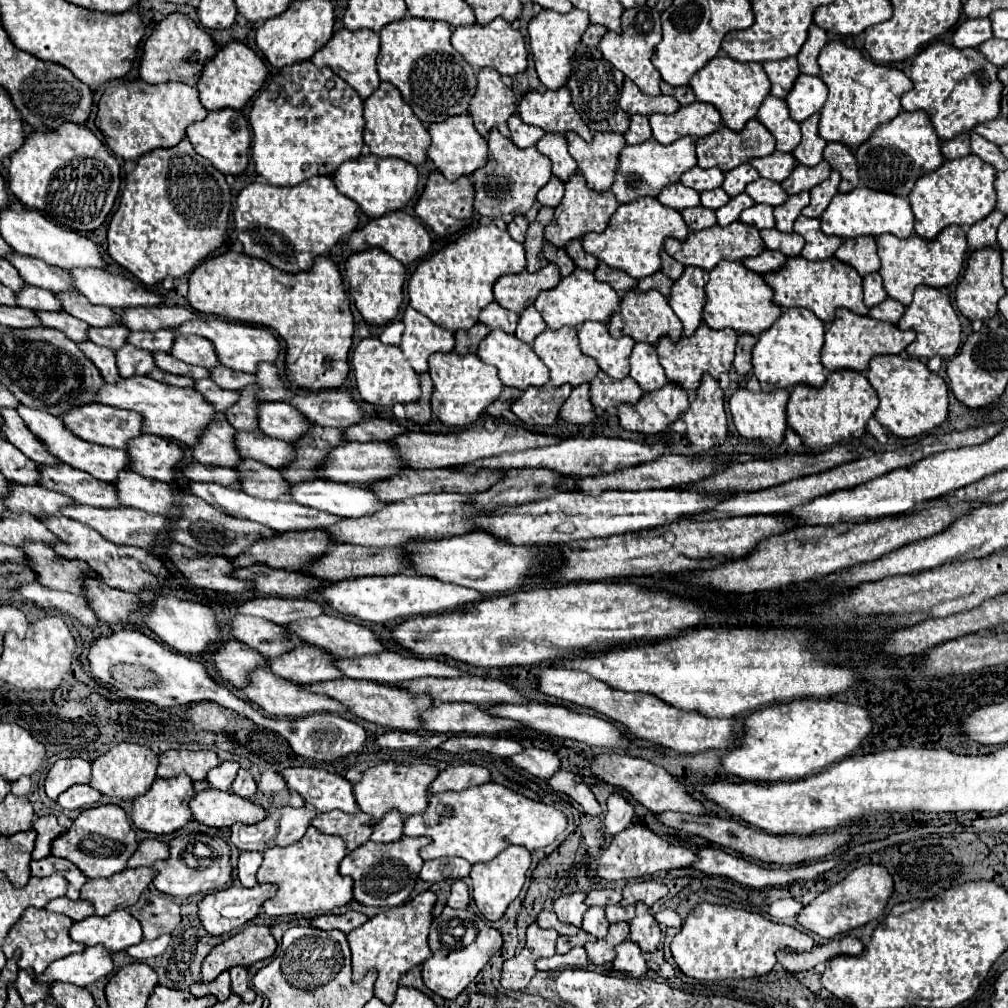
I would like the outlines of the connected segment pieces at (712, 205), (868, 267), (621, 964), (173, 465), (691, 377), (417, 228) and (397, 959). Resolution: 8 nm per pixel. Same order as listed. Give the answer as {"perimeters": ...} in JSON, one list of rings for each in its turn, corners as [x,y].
{"perimeters":[[[[721,187],[717,191],[701,193],[701,205],[707,207],[707,209],[713,209],[713,211],[717,211],[723,205],[727,205],[727,201],[729,201],[729,195]]],[[[849,239],[849,243],[843,241],[843,245],[835,251],[835,259],[851,265],[861,277],[879,271],[881,267],[875,239]]],[[[625,941],[625,943],[619,943],[615,947],[615,961],[613,961],[613,967],[623,973],[623,975],[629,975],[633,979],[641,979],[645,973],[647,973],[647,965],[645,965],[645,959],[643,959],[643,953],[641,949],[631,943],[631,941]]],[[[139,435],[129,441],[129,469],[157,481],[175,481],[177,467],[183,463],[179,445],[157,435]]],[[[701,323],[697,333],[693,337],[681,337],[681,343],[673,343],[669,337],[663,337],[657,343],[657,355],[661,367],[665,369],[667,381],[677,383],[685,391],[697,391],[697,387],[701,385],[701,377],[705,373],[719,381],[719,375],[731,369],[731,363],[735,359],[735,343],[737,343],[735,331],[713,331],[705,327],[705,323]]],[[[393,211],[393,215],[383,215],[381,219],[369,221],[363,229],[357,229],[357,231],[351,233],[349,245],[351,245],[351,249],[355,253],[379,247],[385,253],[389,253],[391,257],[395,257],[397,261],[401,261],[403,265],[419,261],[419,259],[425,259],[431,253],[431,247],[433,247],[425,225],[419,219],[415,219],[409,213],[405,213],[405,211]]],[[[433,891],[419,893],[415,899],[405,905],[385,909],[375,917],[367,919],[365,925],[347,933],[347,941],[351,947],[351,965],[353,979],[361,979],[369,969],[377,969],[375,981],[375,997],[391,1006],[395,1001],[399,977],[407,973],[411,967],[421,965],[431,957],[431,949],[427,945],[427,933],[431,925],[431,909],[437,897]]]]}

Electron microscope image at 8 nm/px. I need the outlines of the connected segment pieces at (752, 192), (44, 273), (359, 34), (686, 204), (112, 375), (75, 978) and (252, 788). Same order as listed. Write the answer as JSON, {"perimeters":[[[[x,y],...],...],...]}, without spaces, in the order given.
{"perimeters":[[[[757,179],[747,185],[745,193],[755,201],[755,203],[765,203],[771,207],[779,207],[787,201],[787,193],[781,189],[781,185],[767,181],[767,179]]],[[[9,253],[7,261],[17,269],[19,277],[29,285],[35,285],[35,287],[41,287],[41,289],[47,289],[53,293],[73,289],[67,271],[61,271],[59,267],[49,267],[41,259]]],[[[341,29],[333,35],[333,39],[321,49],[317,51],[317,55],[311,59],[313,63],[317,63],[317,67],[329,67],[333,73],[337,73],[345,83],[349,83],[361,99],[367,99],[377,87],[379,87],[379,75],[377,75],[377,55],[379,55],[379,35],[373,31],[347,31]]],[[[683,183],[669,185],[665,191],[661,191],[661,195],[657,199],[659,199],[661,205],[671,207],[675,211],[683,211],[683,209],[699,205],[699,193],[689,189],[689,187],[685,187]]],[[[85,341],[85,343],[79,343],[79,349],[83,351],[83,355],[87,359],[93,361],[93,365],[99,369],[101,377],[107,381],[107,383],[113,383],[117,379],[121,379],[117,375],[117,365],[115,365],[115,359],[113,359],[113,351],[111,349],[105,349],[105,347],[99,347],[91,341]]],[[[85,947],[83,953],[67,955],[63,959],[53,961],[45,969],[47,977],[45,981],[47,983],[65,981],[77,987],[85,987],[111,973],[111,969],[113,969],[111,953],[105,951],[105,947]]],[[[239,769],[239,775],[237,775],[237,779],[233,781],[231,791],[233,791],[235,795],[243,797],[243,799],[251,799],[251,797],[255,795],[257,785],[255,785],[255,781],[253,781],[253,777],[251,777],[251,773],[249,773],[247,769]]]]}

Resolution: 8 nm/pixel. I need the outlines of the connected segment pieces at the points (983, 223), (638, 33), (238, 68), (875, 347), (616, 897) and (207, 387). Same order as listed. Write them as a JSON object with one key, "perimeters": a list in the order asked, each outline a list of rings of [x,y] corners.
{"perimeters":[[[[991,211],[985,219],[977,221],[969,233],[967,233],[967,243],[971,251],[979,251],[979,249],[987,249],[987,247],[999,247],[997,243],[997,227],[999,223],[1005,219],[1005,215],[1001,215],[1001,211]]],[[[635,7],[635,9],[625,9],[621,15],[621,27],[623,33],[617,35],[613,31],[609,31],[603,39],[601,39],[601,53],[603,57],[613,63],[613,67],[621,69],[623,75],[627,79],[631,79],[645,95],[659,95],[659,71],[653,67],[651,63],[651,55],[657,47],[657,43],[661,41],[661,15],[657,9],[649,9],[649,7]]],[[[231,41],[229,45],[219,49],[215,59],[211,59],[205,65],[203,75],[197,83],[197,89],[201,95],[201,103],[207,111],[243,109],[251,101],[251,97],[263,87],[265,79],[267,79],[267,67],[263,59],[253,49],[249,49],[245,43]]],[[[837,309],[835,321],[831,323],[829,331],[825,333],[821,363],[827,371],[849,369],[849,371],[863,373],[875,355],[897,355],[913,341],[915,341],[913,331],[899,331],[891,323],[881,323],[871,317],[861,317],[861,315],[853,315],[849,311],[845,311],[845,309]]],[[[593,889],[587,895],[587,905],[599,905],[599,907],[607,907],[607,905],[617,905],[621,901],[621,893],[613,891],[613,889]]],[[[211,379],[195,381],[195,387],[193,389],[199,391],[205,397],[205,401],[211,403],[215,407],[215,411],[219,411],[219,413],[223,413],[227,407],[231,407],[237,401],[237,393],[219,389]]]]}

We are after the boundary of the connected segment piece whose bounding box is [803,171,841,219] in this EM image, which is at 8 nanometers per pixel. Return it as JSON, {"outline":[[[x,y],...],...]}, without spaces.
{"outline":[[[833,171],[831,177],[829,177],[825,183],[813,187],[813,191],[811,191],[811,203],[803,209],[803,215],[805,215],[805,217],[819,219],[821,213],[823,213],[823,211],[827,209],[827,205],[831,203],[833,195],[837,193],[837,189],[839,189],[839,181],[841,181],[839,175]]]}

